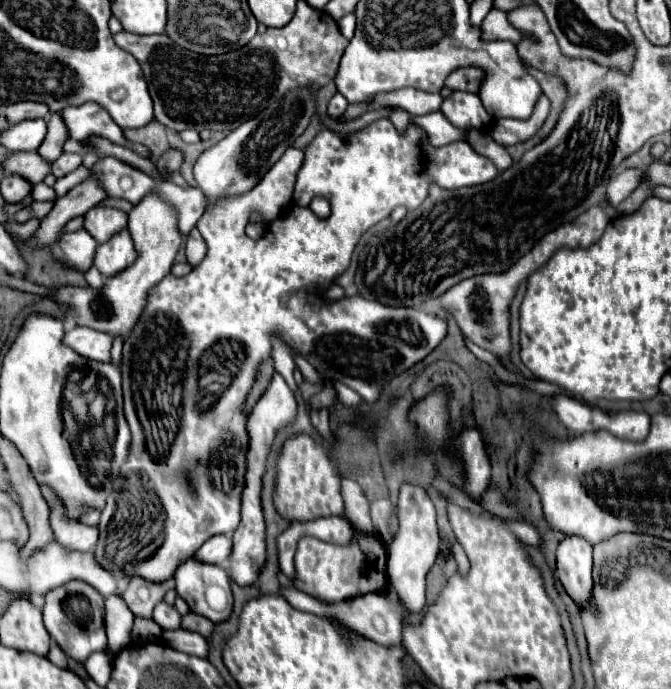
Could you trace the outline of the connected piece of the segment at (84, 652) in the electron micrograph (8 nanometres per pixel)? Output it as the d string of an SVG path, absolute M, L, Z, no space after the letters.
M71 580L59 588L49 590L45 594L43 622L45 622L45 616L47 616L45 628L49 630L51 638L63 648L63 652L67 652L69 658L85 662L89 654L107 648L103 596L95 588L91 588L87 582Z

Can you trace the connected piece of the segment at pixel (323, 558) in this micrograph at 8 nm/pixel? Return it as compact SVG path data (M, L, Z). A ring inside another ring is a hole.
M355 530L355 536L349 546L333 546L317 538L305 536L299 540L295 554L295 568L297 568L295 586L309 596L329 602L339 602L369 592L381 592L383 586L387 584L385 558L387 558L385 546L373 538L365 538L359 530ZM325 592L327 598L323 598Z

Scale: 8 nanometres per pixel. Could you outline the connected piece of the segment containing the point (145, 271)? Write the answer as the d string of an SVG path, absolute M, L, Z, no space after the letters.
M155 192L147 194L131 212L129 212L129 232L137 248L137 260L127 272L107 280L101 290L95 288L73 288L65 286L55 294L55 300L65 312L75 314L81 326L89 326L101 332L111 332L111 336L127 336L137 322L137 316L145 308L145 298L149 288L171 272L177 250L181 248L182 235L177 226L177 210L171 202L163 200Z

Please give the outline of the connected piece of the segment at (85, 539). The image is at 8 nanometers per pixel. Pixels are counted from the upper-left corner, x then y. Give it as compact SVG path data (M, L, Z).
M47 484L39 486L41 492L49 492L53 496L51 508L51 528L55 534L55 540L71 550L93 550L97 544L97 526L81 524L79 520L65 518L65 510L59 502L59 496L55 496L55 490L51 490Z

